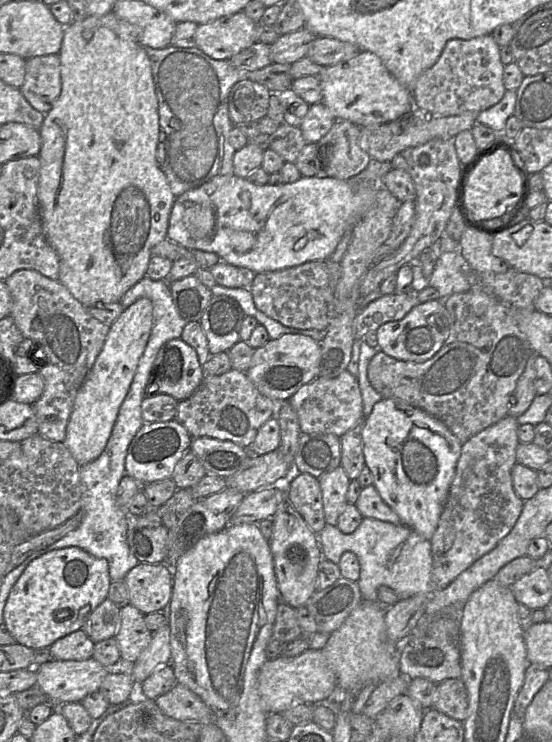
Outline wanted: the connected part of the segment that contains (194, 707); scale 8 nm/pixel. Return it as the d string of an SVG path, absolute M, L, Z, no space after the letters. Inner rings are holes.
M178 683L172 690L155 699L161 712L176 720L191 720L201 724L212 722L212 713L192 690Z

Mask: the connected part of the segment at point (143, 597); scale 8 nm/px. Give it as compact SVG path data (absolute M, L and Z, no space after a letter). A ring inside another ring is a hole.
M139 562L123 580L129 590L129 604L144 615L166 611L172 597L172 567L166 563Z

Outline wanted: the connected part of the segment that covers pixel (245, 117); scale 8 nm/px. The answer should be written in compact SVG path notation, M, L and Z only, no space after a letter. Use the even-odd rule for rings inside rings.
M245 79L236 83L228 96L228 107L234 125L260 120L268 112L272 92L261 83Z

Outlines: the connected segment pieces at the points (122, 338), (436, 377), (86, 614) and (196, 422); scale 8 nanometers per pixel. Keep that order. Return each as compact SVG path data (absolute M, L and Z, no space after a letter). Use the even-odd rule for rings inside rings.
M140 298L110 325L104 345L77 392L66 427L63 443L79 466L95 460L104 451L147 345L153 322L152 301Z
M473 286L469 291L455 293L444 300L449 313L449 337L441 349L425 362L396 360L379 351L368 365L368 379L383 398L400 399L441 421L461 444L506 415L514 404L517 381L533 355L531 345L511 315L511 306L495 296Z
M78 547L52 550L32 560L12 587L3 621L16 643L33 650L50 647L58 639L83 629L92 612L107 598L111 578L105 558L96 558Z
M230 369L220 375L206 375L197 390L179 401L175 419L193 437L211 437L230 440L248 449L259 428L271 417L277 416L278 401L262 395L245 372Z

